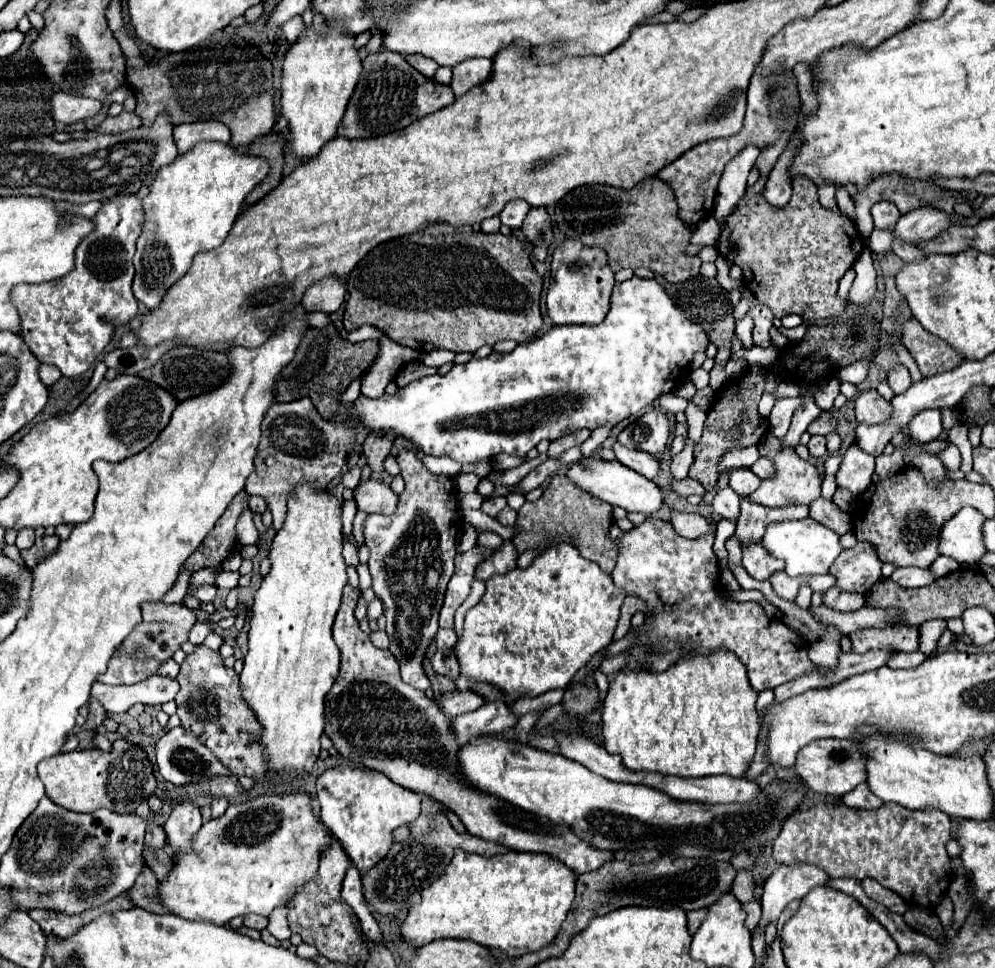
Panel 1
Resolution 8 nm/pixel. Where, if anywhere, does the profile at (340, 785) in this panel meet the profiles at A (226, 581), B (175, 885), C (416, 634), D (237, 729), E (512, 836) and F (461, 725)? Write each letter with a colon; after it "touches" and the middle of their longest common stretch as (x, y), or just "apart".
A: apart
B: touches (326, 827)
C: apart
D: apart
E: touches (388, 778)
F: apart

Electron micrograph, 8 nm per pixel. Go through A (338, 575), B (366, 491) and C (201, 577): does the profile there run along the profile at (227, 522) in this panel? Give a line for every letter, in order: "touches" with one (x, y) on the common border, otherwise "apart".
A: apart
B: apart
C: touches (206, 567)

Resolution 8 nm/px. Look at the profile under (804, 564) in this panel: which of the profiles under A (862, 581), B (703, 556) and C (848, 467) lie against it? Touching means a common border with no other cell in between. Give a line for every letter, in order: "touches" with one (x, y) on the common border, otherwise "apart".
A: touches (835, 560)
B: apart
C: apart

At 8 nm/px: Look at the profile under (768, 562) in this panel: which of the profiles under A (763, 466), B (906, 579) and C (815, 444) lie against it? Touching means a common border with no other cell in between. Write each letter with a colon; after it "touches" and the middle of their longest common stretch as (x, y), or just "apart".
A: apart
B: apart
C: apart

